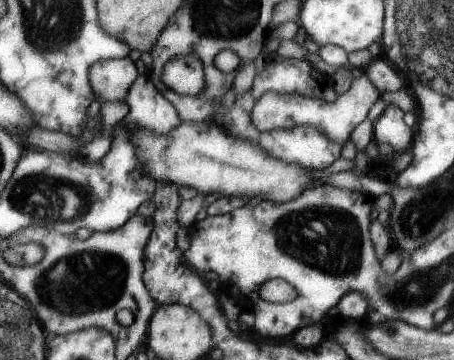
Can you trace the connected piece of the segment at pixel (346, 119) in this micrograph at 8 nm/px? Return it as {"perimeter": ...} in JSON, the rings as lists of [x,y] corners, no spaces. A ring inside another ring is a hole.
{"perimeter":[[[366,72],[360,78],[352,79],[351,86],[344,94],[336,96],[333,101],[314,99],[295,94],[274,94],[269,92],[264,96],[252,112],[254,127],[258,131],[271,131],[273,129],[293,129],[298,126],[311,126],[323,133],[336,144],[344,144],[350,138],[355,128],[367,119],[368,113],[374,103],[381,99],[378,88],[368,80]]]}

